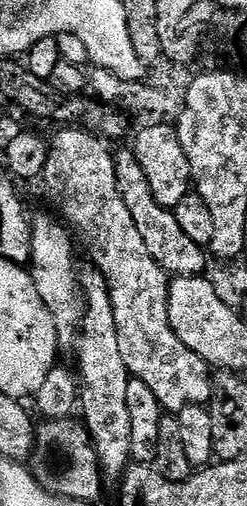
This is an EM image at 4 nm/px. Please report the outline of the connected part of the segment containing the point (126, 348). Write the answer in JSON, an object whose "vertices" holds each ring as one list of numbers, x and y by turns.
{"vertices":[[66,126,50,144,50,153,42,171,41,183,46,183,46,192,50,200,59,208,61,219,72,229,73,235,90,247,93,267,104,274,108,282,108,290,112,298,112,310,116,314,116,330,120,338,120,354,124,354,124,366,128,366,131,377,146,383,156,394,163,409,167,413,177,414,188,406,197,404,206,406,211,403,214,394,214,380,211,365,200,358,200,354,192,354,180,338,176,338,176,330,170,325,170,285,167,272,148,254,132,215,124,204,117,190,115,153,105,148,99,137,93,132,85,131,77,126]]}

